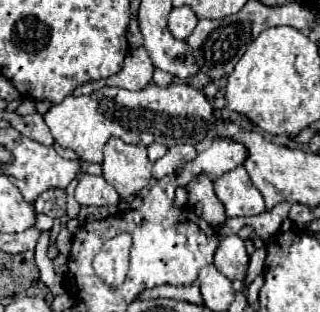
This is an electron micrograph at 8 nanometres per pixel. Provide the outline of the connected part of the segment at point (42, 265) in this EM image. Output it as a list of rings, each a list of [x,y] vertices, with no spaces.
[[[48,230],[48,232],[42,232],[40,242],[36,244],[36,266],[38,266],[38,270],[40,270],[40,280],[50,288],[50,292],[52,292],[54,296],[60,296],[60,294],[66,292],[66,290],[64,290],[64,278],[54,272],[50,258],[46,256],[48,244],[50,244],[50,230]]]

